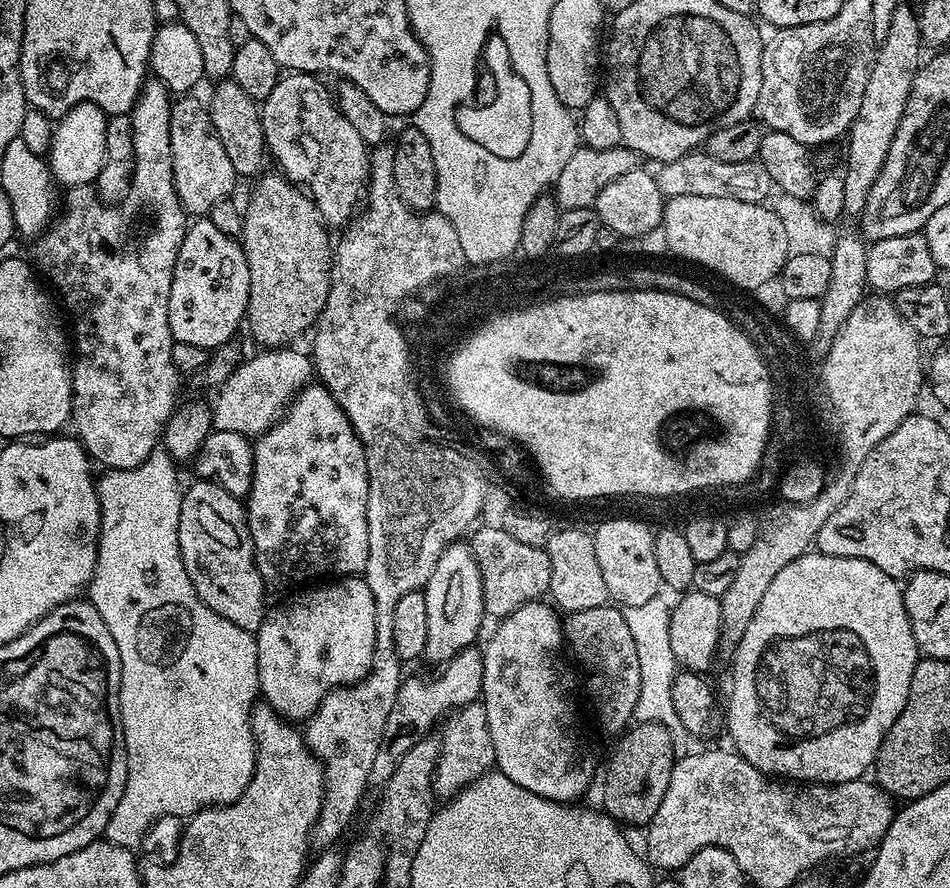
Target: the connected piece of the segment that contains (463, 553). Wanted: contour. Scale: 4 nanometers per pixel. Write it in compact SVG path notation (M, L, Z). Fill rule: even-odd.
M457 542L447 548L434 566L427 584L422 589L426 598L426 650L423 659L433 660L436 666L454 658L463 648L477 643L476 635L486 621L484 599L482 598L482 578L478 562L467 543Z

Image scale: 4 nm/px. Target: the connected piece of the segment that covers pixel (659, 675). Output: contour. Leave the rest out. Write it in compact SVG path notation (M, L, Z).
M663 595L650 598L650 602L645 602L642 606L630 606L623 609L626 618L626 626L630 626L630 635L634 638L634 650L638 650L638 670L642 674L642 690L638 698L635 719L641 724L657 724L666 726L670 730L670 738L676 744L677 749L684 750L690 737L688 731L682 726L682 718L674 710L674 701L670 698L670 690L674 687L674 678L678 671L678 665L674 658L674 650L670 650L670 614L672 613L669 601L664 601Z

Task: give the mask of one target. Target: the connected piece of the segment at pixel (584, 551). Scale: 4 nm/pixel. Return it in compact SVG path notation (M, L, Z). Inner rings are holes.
M559 528L548 537L546 551L550 558L550 600L561 613L594 610L594 606L609 603L606 581L598 567L598 554L594 554L592 532L580 528Z

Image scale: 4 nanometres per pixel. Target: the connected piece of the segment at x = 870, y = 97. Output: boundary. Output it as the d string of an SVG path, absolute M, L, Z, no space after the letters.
M901 2L894 9L890 34L879 41L876 60L870 70L870 82L866 82L866 94L862 94L862 106L858 106L858 114L846 133L848 161L842 169L846 186L845 217L858 218L862 214L870 186L878 182L882 162L886 162L886 154L890 154L890 142L894 142L894 134L898 134L898 122L902 122L902 114L910 98L910 86L914 86L914 78L922 66L920 52L922 45L917 9L911 8L908 2Z

